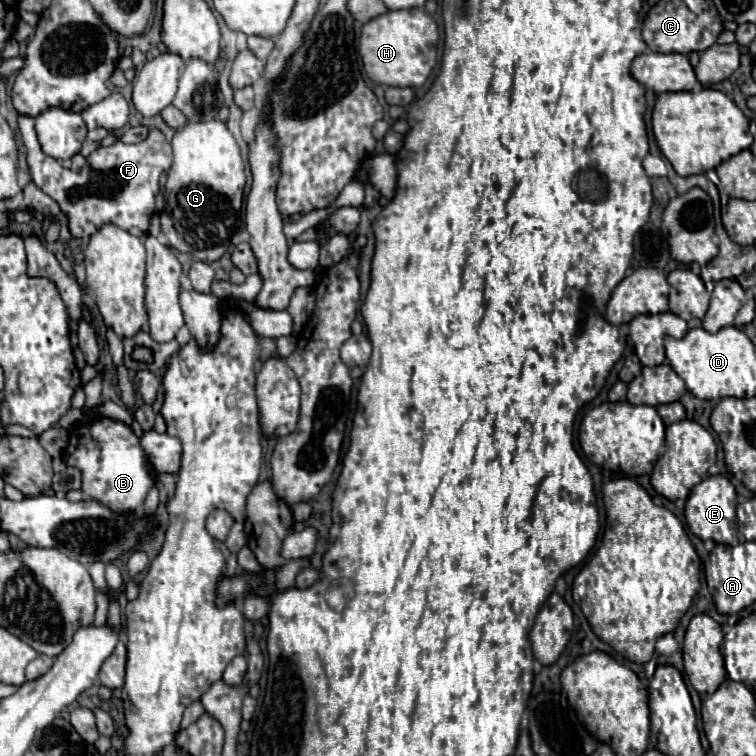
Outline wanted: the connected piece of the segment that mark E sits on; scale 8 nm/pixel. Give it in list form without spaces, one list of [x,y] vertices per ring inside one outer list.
[[[708,476],[696,488],[692,488],[686,500],[686,524],[692,534],[702,540],[714,540],[716,544],[738,544],[738,520],[736,520],[736,490],[726,476]]]

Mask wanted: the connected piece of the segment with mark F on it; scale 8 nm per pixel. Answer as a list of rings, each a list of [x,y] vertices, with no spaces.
[[[18,116],[18,128],[28,150],[26,160],[32,180],[42,192],[58,202],[60,210],[68,218],[72,238],[88,240],[94,232],[100,230],[100,226],[108,222],[124,228],[126,232],[132,232],[138,238],[148,236],[150,218],[156,208],[154,202],[158,194],[158,180],[160,174],[172,164],[172,148],[164,140],[164,134],[160,130],[150,130],[148,138],[138,144],[124,144],[118,140],[108,148],[100,146],[87,158],[88,166],[74,172],[70,168],[64,168],[60,160],[54,160],[40,150],[32,116]]]

